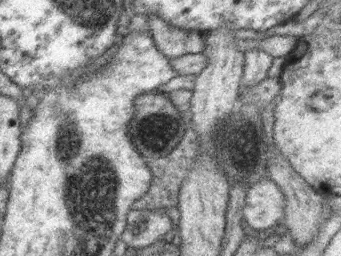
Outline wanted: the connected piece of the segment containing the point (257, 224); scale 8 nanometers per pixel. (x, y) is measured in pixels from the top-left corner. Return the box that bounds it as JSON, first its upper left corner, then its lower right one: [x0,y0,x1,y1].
[242,178,287,231]

